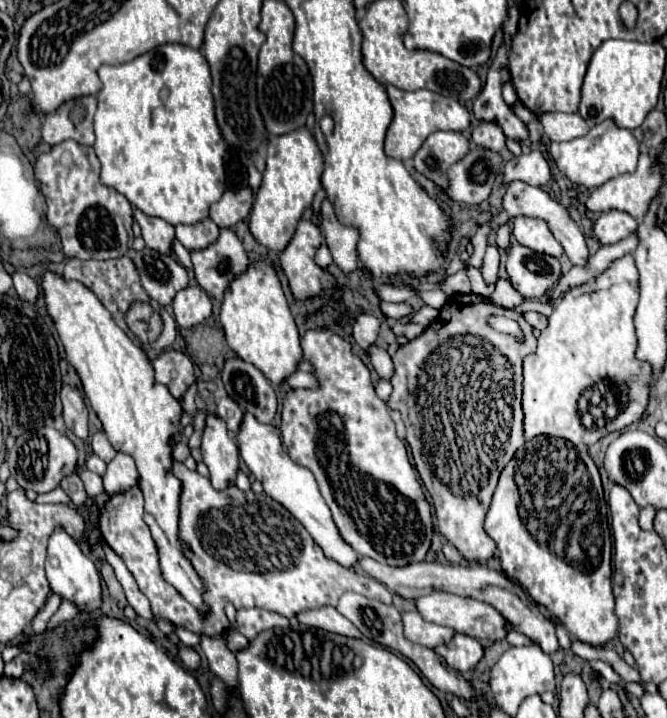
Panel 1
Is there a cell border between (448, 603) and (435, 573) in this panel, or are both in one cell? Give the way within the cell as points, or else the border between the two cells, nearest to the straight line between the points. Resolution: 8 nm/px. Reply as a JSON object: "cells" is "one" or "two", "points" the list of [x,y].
{"cells":"two","points":[[415,601],[422,596],[429,596],[436,592],[449,592],[461,597],[475,598],[494,606],[509,623]]}

